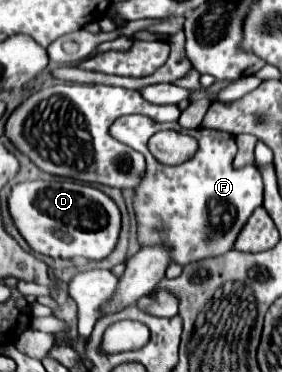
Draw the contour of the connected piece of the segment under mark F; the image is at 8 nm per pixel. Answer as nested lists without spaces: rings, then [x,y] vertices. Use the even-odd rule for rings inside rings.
[[[125,115],[111,125],[111,135],[121,143],[143,153],[147,159],[147,171],[133,195],[133,213],[137,221],[139,247],[151,247],[153,243],[163,243],[163,247],[171,247],[171,261],[181,267],[185,267],[187,263],[195,263],[199,259],[223,255],[233,249],[237,235],[247,223],[247,219],[251,217],[253,209],[263,203],[263,181],[261,181],[261,173],[253,165],[241,169],[233,167],[237,145],[231,133],[219,129],[183,129],[179,127],[179,123],[157,123],[145,115]],[[159,129],[173,129],[179,133],[187,133],[197,139],[199,149],[189,161],[181,165],[163,165],[147,149],[147,141]]]

